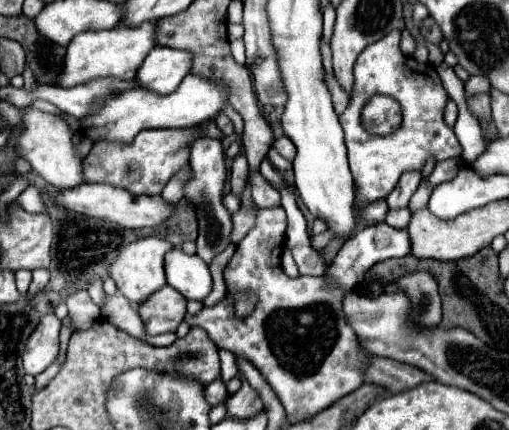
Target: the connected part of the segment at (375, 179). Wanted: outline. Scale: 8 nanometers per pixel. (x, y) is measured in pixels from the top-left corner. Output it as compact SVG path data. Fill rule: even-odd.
M391 31L383 41L377 41L373 45L365 47L365 51L361 51L361 55L355 61L355 69L353 69L355 83L353 83L351 103L345 109L345 113L339 117L343 131L345 131L345 145L347 145L347 151L349 151L349 169L353 173L353 179L355 179L355 185L357 185L357 207L365 207L367 203L371 203L375 199L387 197L393 191L393 187L397 185L399 175L403 171L409 171L409 169L421 169L427 157L435 157L437 161L441 161L441 159L461 155L461 145L459 145L453 129L447 127L445 121L443 121L443 109L445 109L449 95L445 93L443 83L441 83L435 67L417 63L413 57L403 55L401 49L399 49L399 39L401 39L401 31ZM375 93L391 95L401 103L403 123L401 123L401 129L397 129L393 135L373 137L373 135L367 135L361 129L361 107L363 107L365 99L369 99Z

